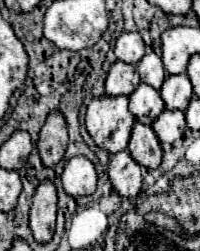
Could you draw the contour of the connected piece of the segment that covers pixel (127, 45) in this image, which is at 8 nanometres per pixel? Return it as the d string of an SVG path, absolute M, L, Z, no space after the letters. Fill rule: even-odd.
M122 33L118 39L116 39L116 47L114 47L114 53L120 61L124 63L132 63L136 65L144 53L146 53L146 45L140 37L140 33Z

